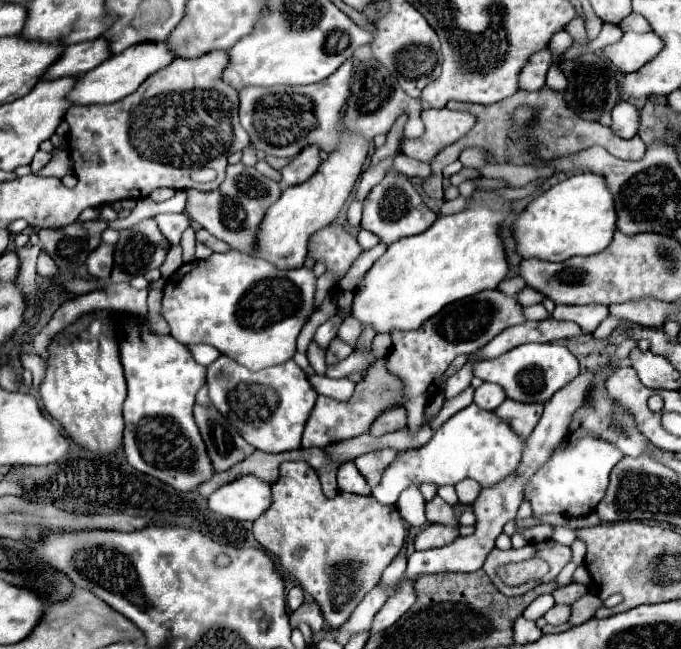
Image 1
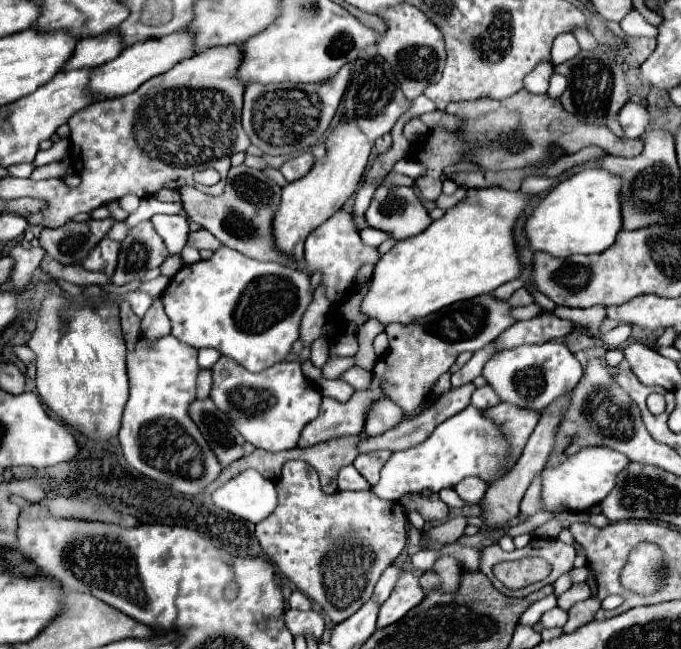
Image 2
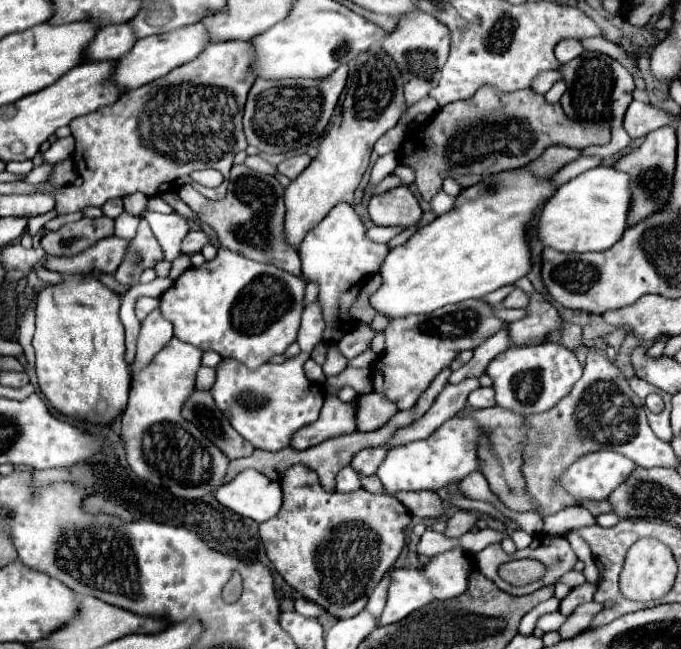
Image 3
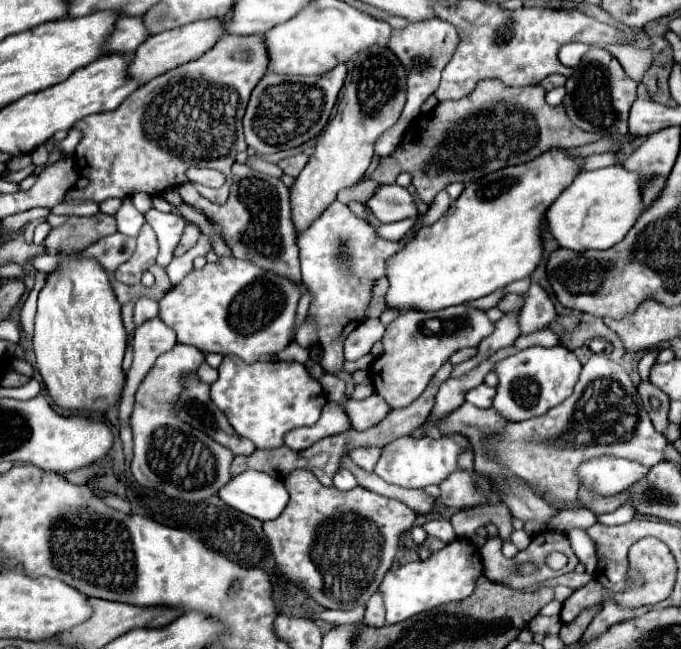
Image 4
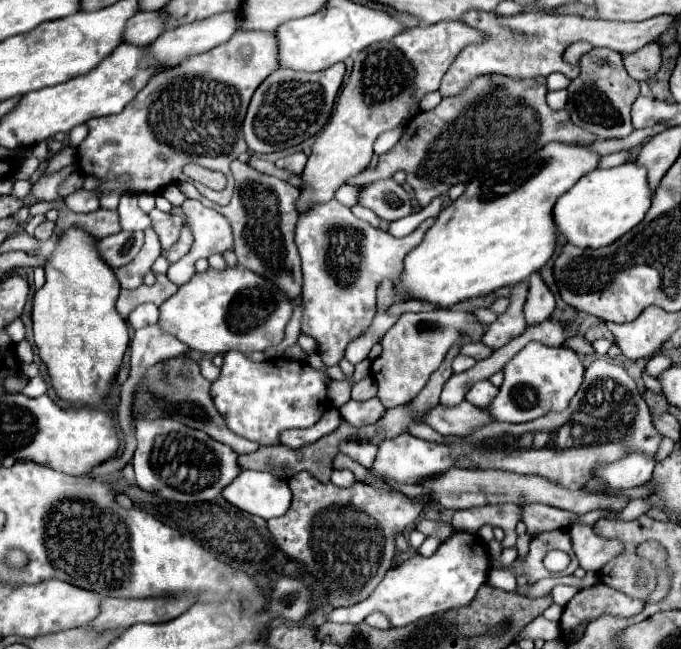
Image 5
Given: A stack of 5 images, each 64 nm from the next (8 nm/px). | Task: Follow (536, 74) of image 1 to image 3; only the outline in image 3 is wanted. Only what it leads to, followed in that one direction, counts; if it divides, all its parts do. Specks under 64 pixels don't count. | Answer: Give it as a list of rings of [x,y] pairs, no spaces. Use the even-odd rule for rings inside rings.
[[[542,72],[542,74],[532,82],[532,90],[540,92],[540,94],[546,94],[558,80],[562,80],[562,74],[560,74],[560,72]]]

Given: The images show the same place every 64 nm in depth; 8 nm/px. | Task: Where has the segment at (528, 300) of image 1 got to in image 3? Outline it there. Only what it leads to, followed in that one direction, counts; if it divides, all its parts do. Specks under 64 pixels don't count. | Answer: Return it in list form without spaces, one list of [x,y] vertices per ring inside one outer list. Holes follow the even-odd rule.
[[[514,290],[502,300],[502,308],[526,308],[528,300],[530,298],[522,290]]]

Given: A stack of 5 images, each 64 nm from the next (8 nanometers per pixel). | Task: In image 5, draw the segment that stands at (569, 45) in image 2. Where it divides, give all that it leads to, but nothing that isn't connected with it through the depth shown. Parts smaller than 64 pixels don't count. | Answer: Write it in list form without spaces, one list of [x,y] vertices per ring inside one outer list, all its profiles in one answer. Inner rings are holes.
[[[584,40],[574,42],[573,44],[570,44],[568,48],[566,48],[564,60],[568,60],[570,64],[576,64],[576,56],[582,56],[584,52],[588,52],[588,48],[590,48],[590,44],[588,44],[588,42],[584,42]]]

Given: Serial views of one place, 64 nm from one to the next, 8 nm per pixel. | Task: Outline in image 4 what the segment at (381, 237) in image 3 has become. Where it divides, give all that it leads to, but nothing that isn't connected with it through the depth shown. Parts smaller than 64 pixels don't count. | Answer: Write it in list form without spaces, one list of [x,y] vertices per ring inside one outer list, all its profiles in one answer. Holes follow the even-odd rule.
[[[416,216],[416,218],[412,218],[412,220],[394,222],[394,224],[382,224],[382,226],[378,228],[378,234],[384,236],[384,238],[388,238],[388,240],[402,240],[402,238],[412,230],[412,226],[416,224],[418,218],[420,218],[420,216]]]

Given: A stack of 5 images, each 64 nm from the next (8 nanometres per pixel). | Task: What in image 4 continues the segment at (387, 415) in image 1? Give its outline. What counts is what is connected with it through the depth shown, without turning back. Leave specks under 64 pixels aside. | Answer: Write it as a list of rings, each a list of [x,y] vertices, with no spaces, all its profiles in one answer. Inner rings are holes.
[[[372,394],[366,400],[350,398],[344,404],[344,412],[348,414],[352,428],[368,430],[368,428],[376,426],[380,420],[384,420],[384,416],[388,412],[388,404],[384,404],[384,400],[380,400],[380,396],[376,396],[376,394]]]

